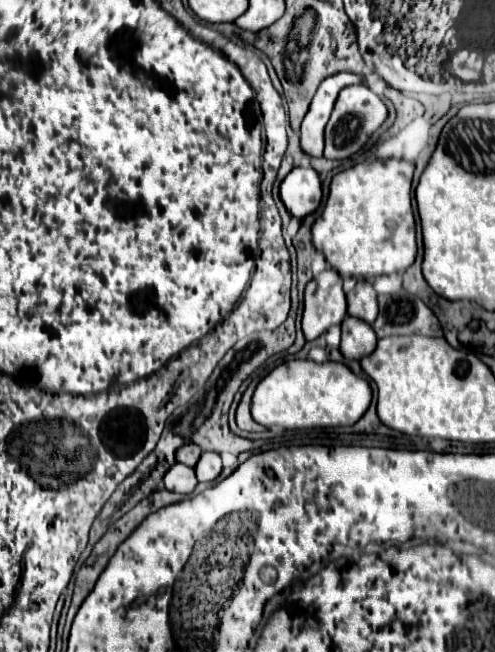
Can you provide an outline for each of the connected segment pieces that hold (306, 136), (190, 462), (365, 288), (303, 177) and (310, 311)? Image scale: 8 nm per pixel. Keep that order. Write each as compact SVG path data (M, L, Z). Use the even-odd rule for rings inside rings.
M340 72L340 74L326 78L320 84L320 88L310 104L310 110L302 122L302 130L300 130L300 146L308 156L322 156L324 126L332 114L334 100L338 100L340 90L346 86L352 86L352 84L362 84L362 82L364 82L364 76L360 76L360 74Z
M186 444L186 446L182 446L182 448L176 452L176 462L194 468L196 462L198 462L198 458L200 458L200 454L202 454L202 452L200 452L200 448L198 448L196 444Z
M360 280L348 296L348 316L360 318L366 324L372 324L378 316L378 304L376 304L376 290L366 280Z
M312 166L292 168L280 186L280 198L288 212L300 220L314 212L322 200L322 184L318 172Z
M324 270L304 292L302 332L308 342L320 338L330 326L342 324L347 315L347 300L342 290L342 278L332 270Z

